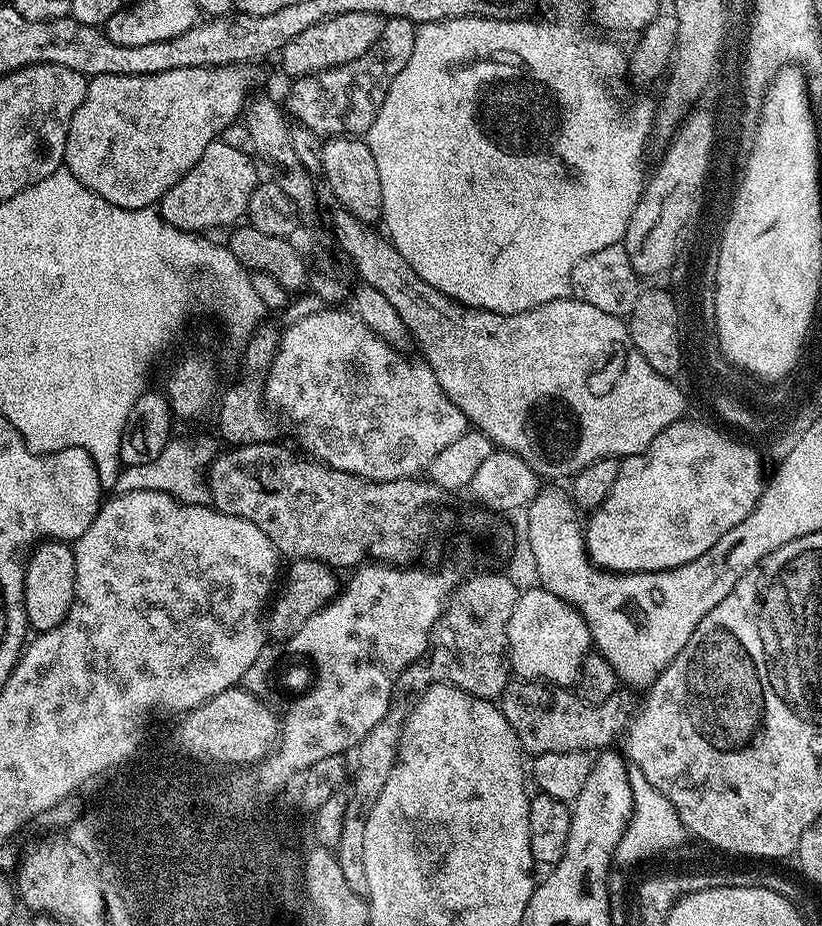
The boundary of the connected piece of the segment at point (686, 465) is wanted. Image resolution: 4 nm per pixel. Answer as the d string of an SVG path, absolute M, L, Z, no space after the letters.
M681 418L666 426L662 434L650 442L645 452L623 457L616 484L610 486L608 500L600 508L591 509L592 516L583 525L584 544L592 563L607 572L661 572L694 562L714 542L722 538L742 518L746 518L764 492L766 472L760 465L761 453L742 442L730 448L730 440L720 436L716 428L696 428L689 418Z

